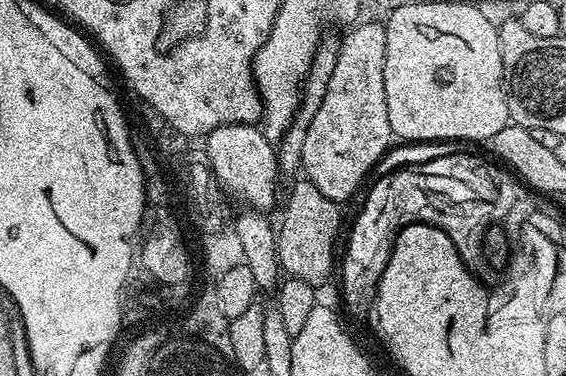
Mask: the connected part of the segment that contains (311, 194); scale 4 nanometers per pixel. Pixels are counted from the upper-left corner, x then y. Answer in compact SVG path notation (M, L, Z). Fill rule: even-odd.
M306 178L300 181L288 192L288 201L284 204L284 217L278 220L276 234L276 249L280 259L280 267L293 280L301 280L313 286L333 275L334 260L332 255L337 255L336 235L340 232L340 208L341 205L335 200L326 198L314 182Z

